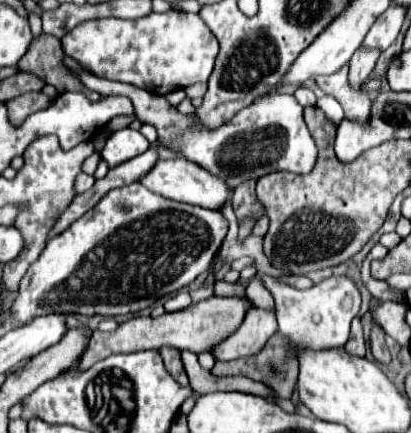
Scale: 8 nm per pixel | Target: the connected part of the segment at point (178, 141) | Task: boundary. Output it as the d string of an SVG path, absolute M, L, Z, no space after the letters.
M70 69L70 73L76 75L76 79L80 79L90 91L96 91L104 97L110 95L128 97L134 103L134 113L138 121L154 125L158 131L158 141L166 149L182 155L192 163L198 163L200 167L206 167L206 171L210 171L212 175L226 179L226 183L230 183L230 189L238 187L248 179L260 179L262 175L274 171L290 171L290 173L306 175L314 169L314 163L318 159L316 143L302 117L302 105L294 99L294 95L278 93L278 95L258 97L250 107L238 111L222 127L204 129L198 127L194 115L182 115L176 107L172 107L166 101L166 97L154 95L150 91L142 91L140 87L128 83L100 79L88 71Z

